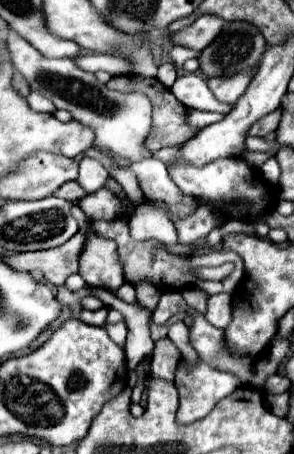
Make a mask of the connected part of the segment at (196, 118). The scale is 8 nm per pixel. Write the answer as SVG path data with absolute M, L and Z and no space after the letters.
M190 110L190 112L186 114L188 124L194 126L194 128L198 128L198 130L206 128L206 126L212 124L212 122L218 122L220 118L224 118L224 114L208 114L208 112L198 112L198 110Z

